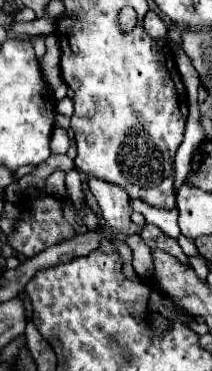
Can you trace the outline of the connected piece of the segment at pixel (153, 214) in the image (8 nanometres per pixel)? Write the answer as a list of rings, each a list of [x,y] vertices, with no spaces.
[[[130,200],[132,204],[132,210],[134,212],[140,212],[148,224],[154,224],[158,226],[166,236],[170,238],[178,238],[178,212],[176,210],[160,210],[160,208],[152,208],[152,206],[146,206],[146,202],[142,200]]]

